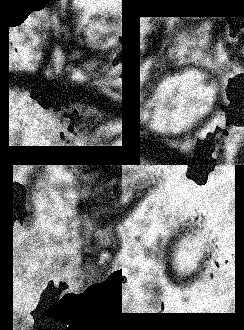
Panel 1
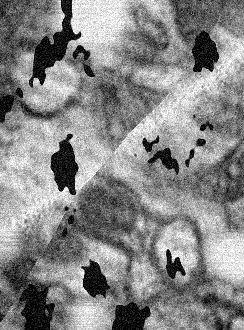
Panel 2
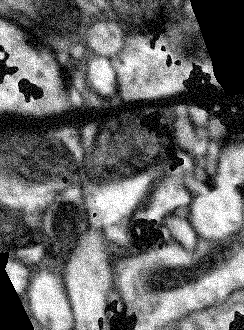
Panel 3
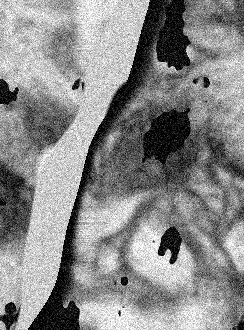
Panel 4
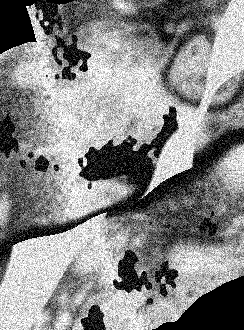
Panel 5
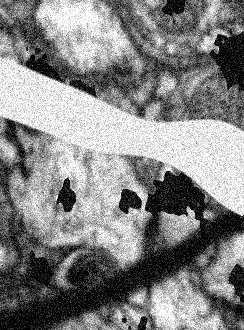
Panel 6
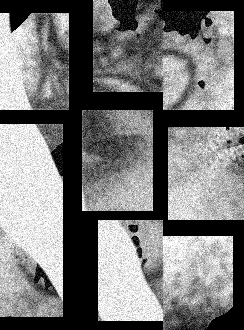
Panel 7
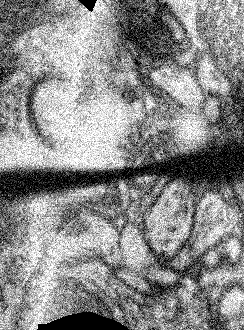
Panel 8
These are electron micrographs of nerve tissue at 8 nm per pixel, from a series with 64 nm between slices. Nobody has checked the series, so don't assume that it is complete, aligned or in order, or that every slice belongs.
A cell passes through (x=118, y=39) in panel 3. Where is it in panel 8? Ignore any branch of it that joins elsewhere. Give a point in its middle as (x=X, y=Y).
(x=210, y=78)

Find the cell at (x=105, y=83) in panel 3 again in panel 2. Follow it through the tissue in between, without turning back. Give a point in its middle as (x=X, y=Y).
(x=163, y=80)

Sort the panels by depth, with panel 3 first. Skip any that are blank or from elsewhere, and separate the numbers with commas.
3, 4, 1, 7, 8, 5, 2, 6

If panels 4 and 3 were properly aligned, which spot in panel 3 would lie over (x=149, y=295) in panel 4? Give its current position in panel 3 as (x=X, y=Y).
(x=211, y=253)

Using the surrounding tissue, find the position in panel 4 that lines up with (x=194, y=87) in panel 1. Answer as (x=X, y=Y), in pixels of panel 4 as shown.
(x=177, y=281)

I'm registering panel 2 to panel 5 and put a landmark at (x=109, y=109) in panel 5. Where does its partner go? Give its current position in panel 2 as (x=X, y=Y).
(x=48, y=177)

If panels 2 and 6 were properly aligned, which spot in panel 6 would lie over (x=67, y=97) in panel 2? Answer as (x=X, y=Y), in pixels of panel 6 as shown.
(x=106, y=54)

